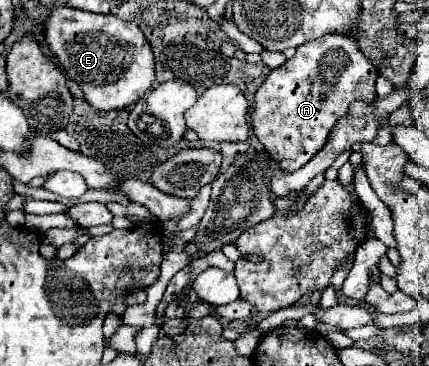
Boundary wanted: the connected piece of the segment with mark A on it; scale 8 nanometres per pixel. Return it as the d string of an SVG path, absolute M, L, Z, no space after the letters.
M327 34L309 44L303 44L301 48L297 48L295 56L289 58L283 66L275 68L267 76L263 86L255 92L255 106L249 112L253 134L261 140L267 152L281 164L281 168L297 170L325 146L329 132L333 130L333 126L341 116L349 114L349 106L355 100L363 100L367 104L375 102L377 76L379 76L377 68L369 66L369 60L365 60L363 52L359 52L359 48L355 46L353 36Z

